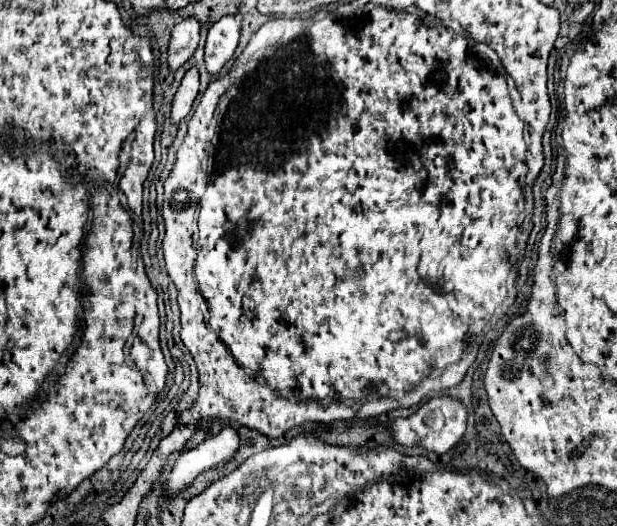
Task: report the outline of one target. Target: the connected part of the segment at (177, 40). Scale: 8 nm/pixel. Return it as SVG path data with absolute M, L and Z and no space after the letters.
M187 17L185 21L173 27L171 43L169 43L169 57L167 57L171 71L179 69L195 53L197 43L199 43L199 29L201 29L201 23L191 17Z

